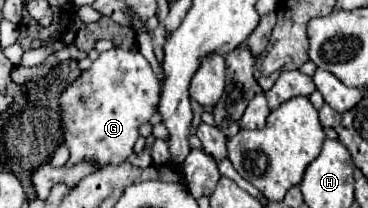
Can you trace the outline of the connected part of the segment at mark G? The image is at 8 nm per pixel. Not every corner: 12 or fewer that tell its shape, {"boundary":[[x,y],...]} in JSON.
{"boundary":[[112,48],[60,96],[68,164],[122,164],[160,100]]}

